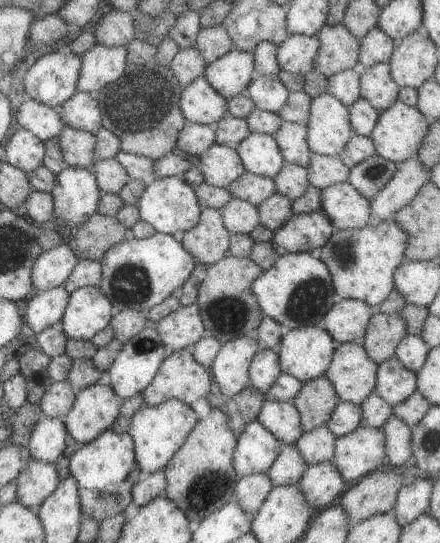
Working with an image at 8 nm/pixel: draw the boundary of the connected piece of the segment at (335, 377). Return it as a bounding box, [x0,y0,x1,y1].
[322,341,377,405]

